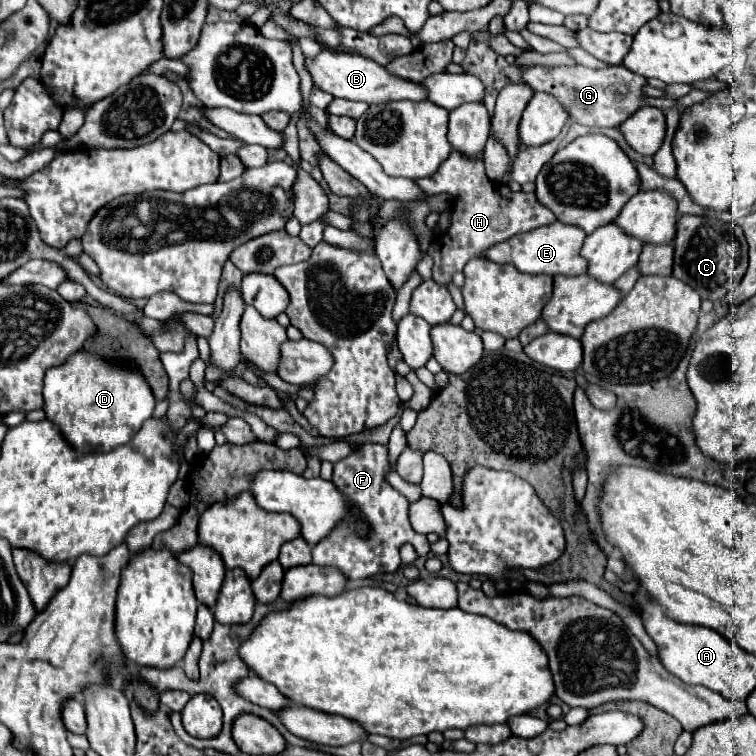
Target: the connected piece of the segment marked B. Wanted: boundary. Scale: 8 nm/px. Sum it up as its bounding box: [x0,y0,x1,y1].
[304,50,426,104]

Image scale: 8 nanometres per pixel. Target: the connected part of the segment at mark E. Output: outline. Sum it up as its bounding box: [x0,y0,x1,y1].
[482,222,588,276]

